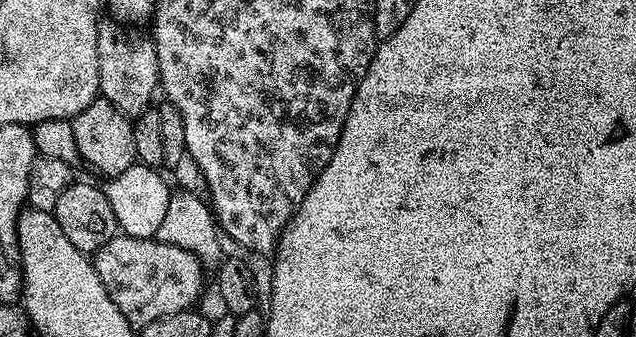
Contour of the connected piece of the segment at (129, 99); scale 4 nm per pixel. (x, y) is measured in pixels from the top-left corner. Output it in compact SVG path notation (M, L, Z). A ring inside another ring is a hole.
M103 25L98 31L98 88L121 114L137 116L151 105L154 90L159 89L158 53L153 41L146 38L124 38L114 26Z

